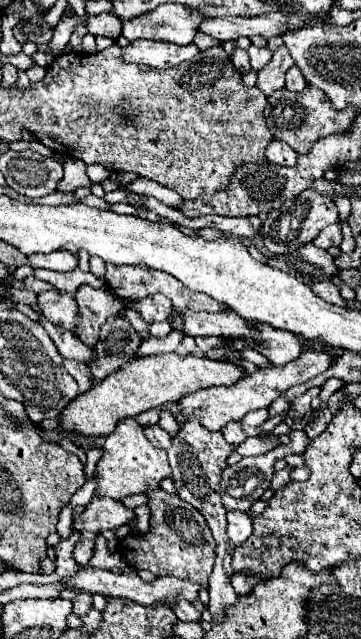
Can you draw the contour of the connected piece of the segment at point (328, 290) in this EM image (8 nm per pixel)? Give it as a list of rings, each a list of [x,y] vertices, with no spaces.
[[[327,280],[327,282],[315,282],[311,288],[313,288],[313,292],[315,292],[317,296],[321,296],[323,300],[327,300],[327,302],[331,302],[331,304],[337,304],[337,306],[345,306],[345,300],[339,296],[337,284],[333,284],[331,280]]]

